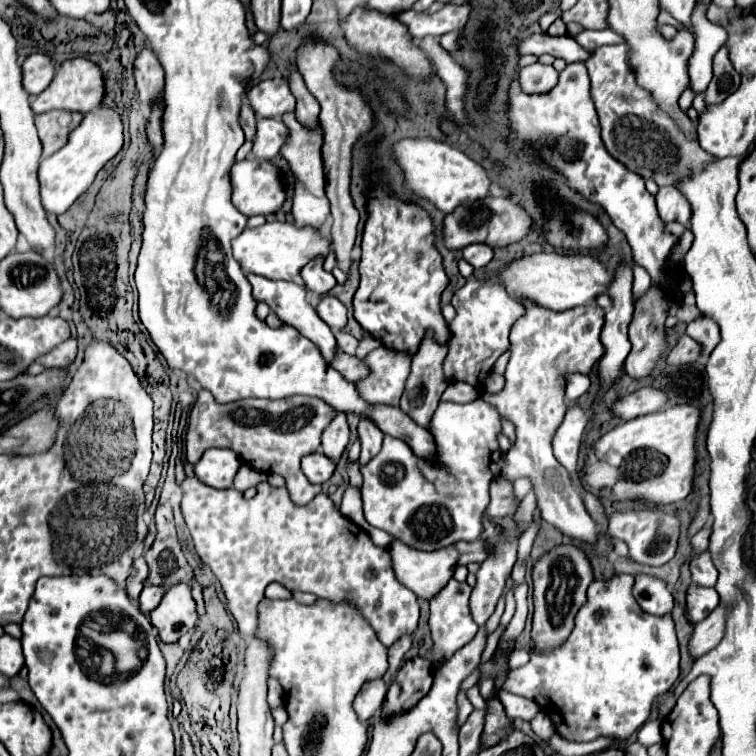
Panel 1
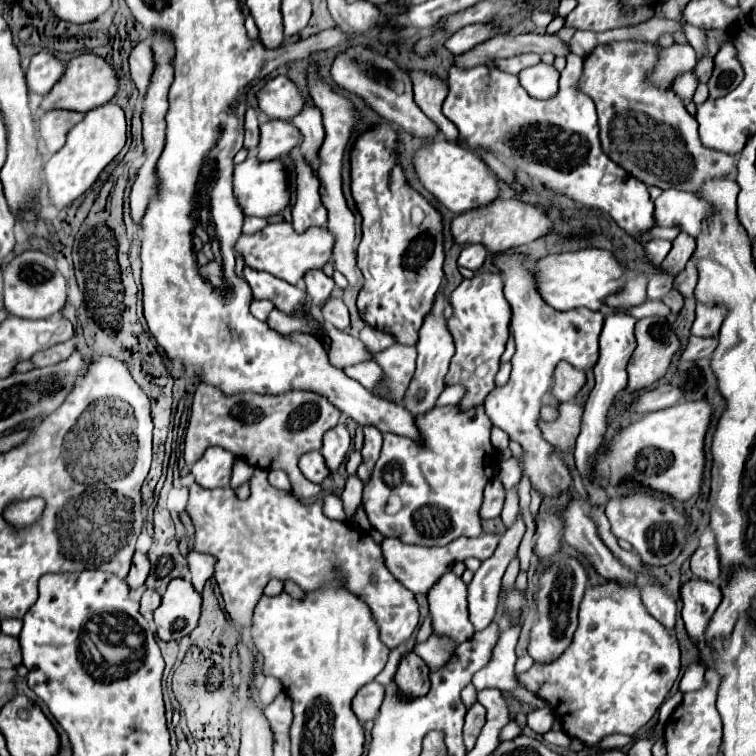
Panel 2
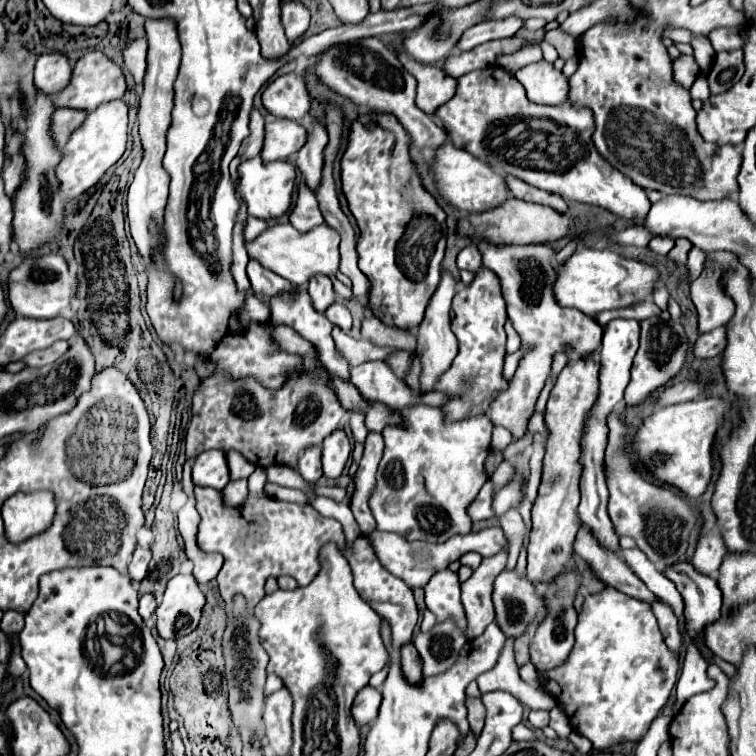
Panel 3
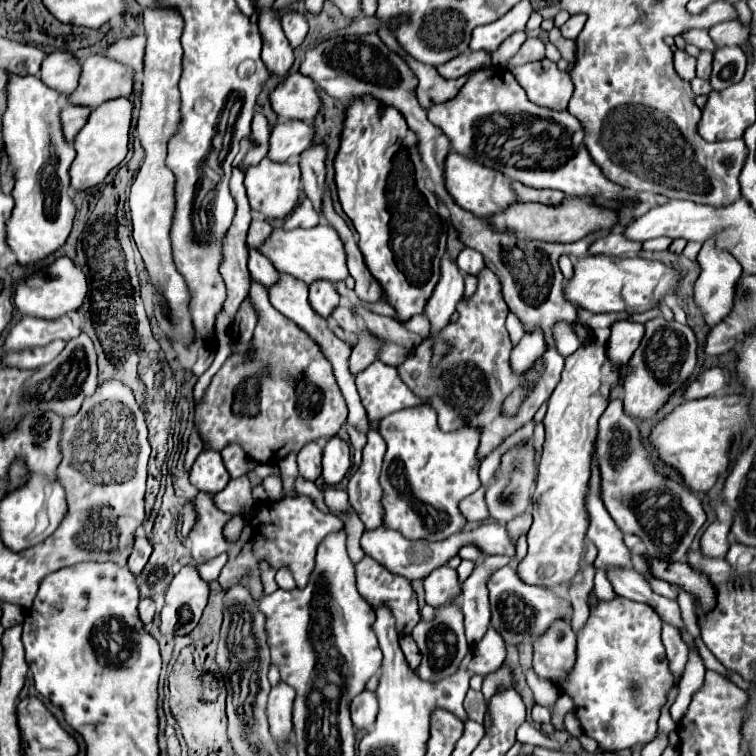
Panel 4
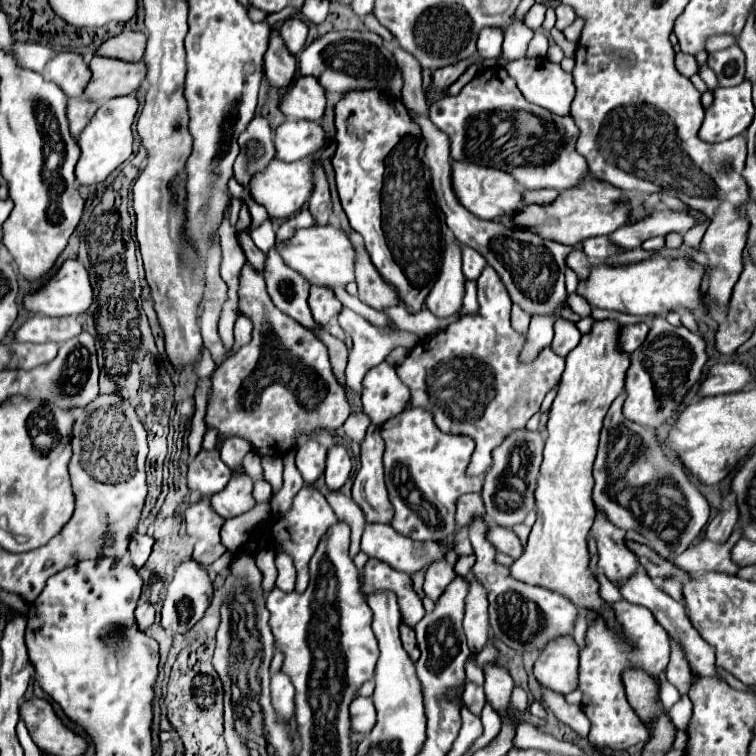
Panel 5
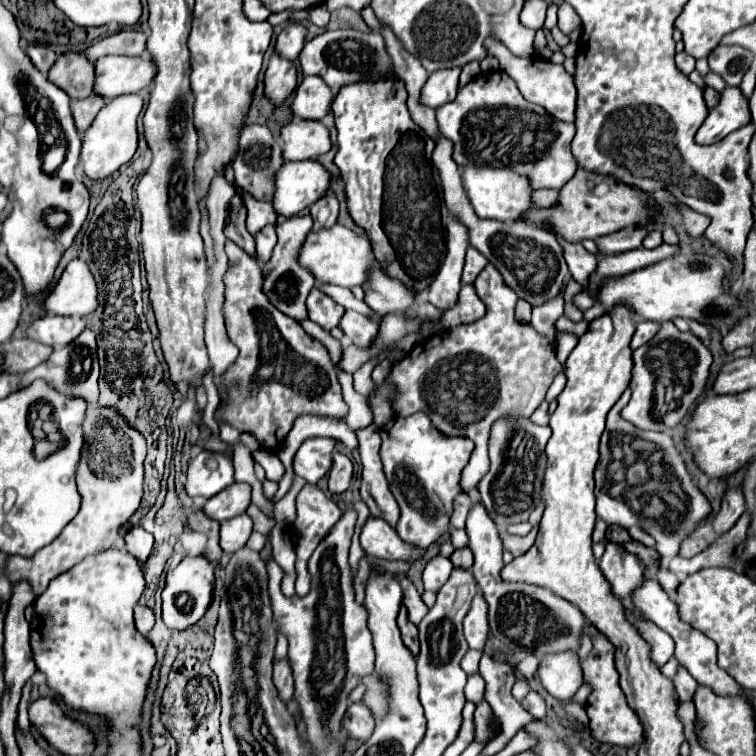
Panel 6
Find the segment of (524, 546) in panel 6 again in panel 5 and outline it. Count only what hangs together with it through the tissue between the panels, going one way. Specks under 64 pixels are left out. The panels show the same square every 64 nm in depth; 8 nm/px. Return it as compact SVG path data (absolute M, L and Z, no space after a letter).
M492 524L492 526L488 526L486 538L488 538L488 542L490 542L498 552L504 552L504 554L512 556L514 560L522 554L520 540L518 540L518 536L516 536L510 528L504 528L504 526L498 526L498 524Z

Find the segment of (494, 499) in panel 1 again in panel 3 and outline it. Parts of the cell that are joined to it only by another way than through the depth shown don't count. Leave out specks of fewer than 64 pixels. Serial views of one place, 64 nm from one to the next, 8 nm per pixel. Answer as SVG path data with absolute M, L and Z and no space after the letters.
M488 480L488 482L482 486L476 502L472 502L472 508L468 508L468 514L472 516L472 520L488 520L488 518L496 516L496 514L494 514L494 508L492 508L494 492L496 492L496 488L494 488L494 484Z

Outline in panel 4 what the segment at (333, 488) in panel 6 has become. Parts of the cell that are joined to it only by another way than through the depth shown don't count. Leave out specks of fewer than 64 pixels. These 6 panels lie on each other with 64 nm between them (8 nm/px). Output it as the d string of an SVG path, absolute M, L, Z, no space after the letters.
M332 436L322 454L322 478L326 484L338 484L350 468L350 446L340 436Z

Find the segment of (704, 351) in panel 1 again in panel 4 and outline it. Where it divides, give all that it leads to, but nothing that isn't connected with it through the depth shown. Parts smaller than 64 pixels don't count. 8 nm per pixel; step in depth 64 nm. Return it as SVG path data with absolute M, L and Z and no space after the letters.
M708 240L700 254L698 254L698 262L700 262L700 276L698 280L694 282L694 300L698 304L698 308L702 310L704 314L704 320L706 324L712 328L716 326L718 322L722 322L734 308L734 286L742 274L742 268L740 268L740 262L736 258L732 258L728 252L720 250L720 248L714 248L714 240Z

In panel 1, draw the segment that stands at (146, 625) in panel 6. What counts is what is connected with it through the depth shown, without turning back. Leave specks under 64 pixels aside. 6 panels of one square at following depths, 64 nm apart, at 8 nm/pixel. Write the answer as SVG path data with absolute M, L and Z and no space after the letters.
M146 584L144 590L142 590L142 594L140 594L140 610L142 612L154 610L160 604L164 592L166 590L162 586L158 586L158 584Z

